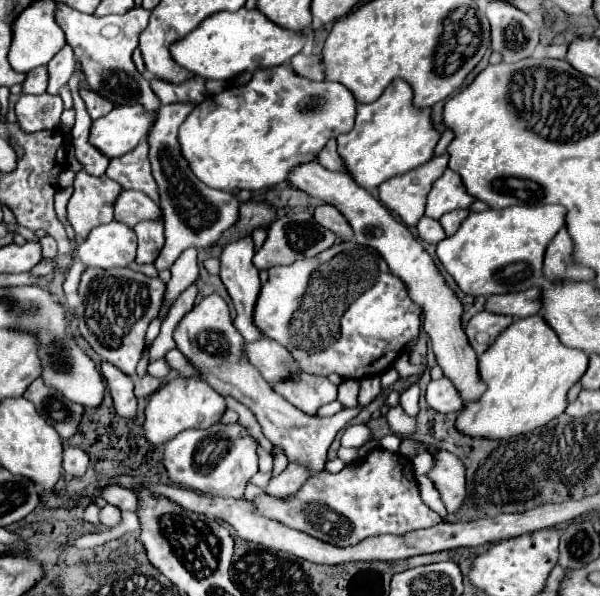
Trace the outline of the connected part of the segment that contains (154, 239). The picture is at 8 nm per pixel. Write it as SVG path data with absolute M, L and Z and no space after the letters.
M162 219L142 221L142 223L138 223L138 227L134 227L134 233L138 235L136 263L154 263L162 245L164 245L164 223L162 223Z

